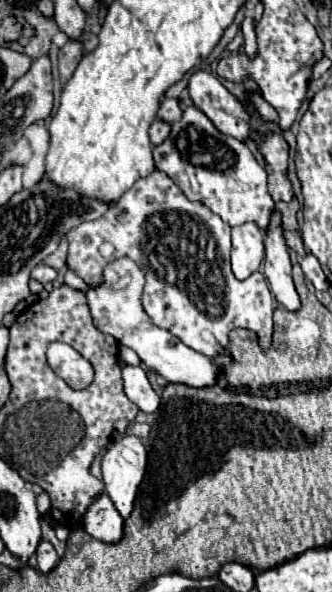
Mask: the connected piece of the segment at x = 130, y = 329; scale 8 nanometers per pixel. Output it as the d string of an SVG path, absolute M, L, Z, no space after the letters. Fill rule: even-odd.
M122 257L122 259L108 263L104 269L104 283L98 287L90 287L86 293L88 307L90 307L96 327L112 335L120 345L134 349L148 369L160 373L170 383L184 383L196 389L214 385L224 375L224 369L216 365L212 359L208 359L206 355L200 355L192 351L190 347L186 347L170 331L156 327L148 319L148 315L144 315L144 309L140 307L142 287L144 287L144 273L132 259ZM120 281L124 281L122 283L124 287L118 285Z

